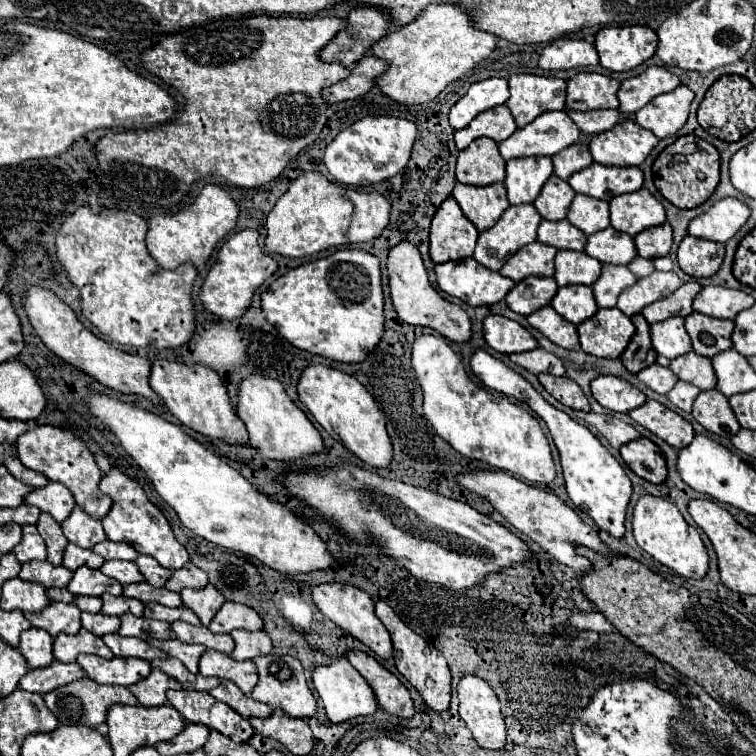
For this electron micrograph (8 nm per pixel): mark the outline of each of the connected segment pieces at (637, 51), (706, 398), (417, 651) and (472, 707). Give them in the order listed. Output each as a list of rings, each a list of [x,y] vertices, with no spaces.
[[[605,27],[595,37],[599,63],[611,71],[629,71],[651,59],[657,49],[657,35],[651,27]]]
[[[717,389],[699,393],[699,397],[693,403],[693,417],[709,433],[715,433],[719,437],[731,437],[741,429],[727,397]]]
[[[379,601],[377,603],[377,617],[381,619],[381,623],[387,627],[387,631],[391,633],[391,639],[393,639],[393,647],[395,651],[399,651],[399,655],[393,655],[393,661],[395,661],[395,667],[397,671],[419,691],[419,695],[423,697],[423,701],[437,713],[445,711],[449,707],[449,697],[451,697],[451,671],[447,667],[447,661],[445,657],[431,645],[427,643],[423,637],[419,637],[415,631],[411,631],[397,615],[395,611]]]
[[[465,675],[457,687],[459,715],[471,729],[479,747],[501,751],[507,745],[505,721],[495,691],[475,675]]]

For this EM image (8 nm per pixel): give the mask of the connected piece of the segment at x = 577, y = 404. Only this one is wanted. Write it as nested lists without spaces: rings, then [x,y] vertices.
[[[539,375],[539,383],[547,389],[547,393],[551,393],[559,403],[571,407],[571,409],[579,409],[589,413],[589,401],[585,397],[585,393],[581,391],[581,387],[577,387],[577,383],[573,383],[573,379],[569,377],[553,377],[553,375]]]

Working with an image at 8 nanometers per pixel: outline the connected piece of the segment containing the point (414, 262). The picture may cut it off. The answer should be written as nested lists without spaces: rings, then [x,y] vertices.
[[[399,243],[389,251],[387,259],[387,269],[389,269],[389,289],[391,289],[391,299],[395,305],[395,311],[399,313],[399,319],[403,319],[409,325],[421,325],[435,329],[439,335],[453,343],[467,343],[471,339],[471,321],[469,315],[455,303],[449,303],[443,299],[429,283],[423,259],[411,243]]]

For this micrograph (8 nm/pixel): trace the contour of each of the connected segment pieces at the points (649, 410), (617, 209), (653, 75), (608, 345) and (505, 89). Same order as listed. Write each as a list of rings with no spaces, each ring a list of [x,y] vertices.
[[[647,401],[641,407],[629,411],[629,415],[675,449],[687,447],[695,437],[695,431],[687,419],[657,401]]]
[[[643,187],[611,199],[611,227],[635,237],[643,229],[665,221],[663,205]]]
[[[649,67],[637,77],[625,79],[619,89],[619,111],[637,113],[645,107],[653,97],[661,93],[669,93],[679,85],[679,77],[663,67]]]
[[[599,309],[579,327],[581,349],[601,359],[617,359],[635,333],[635,325],[619,309]]]
[[[483,79],[469,87],[469,91],[451,107],[449,123],[453,129],[467,127],[475,115],[491,107],[503,105],[509,99],[509,85],[505,79]]]

